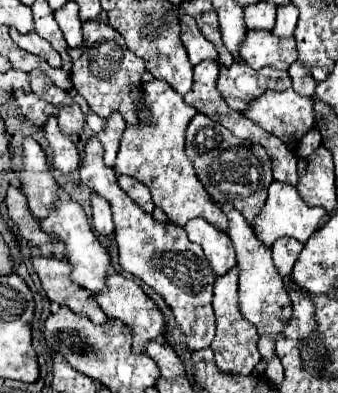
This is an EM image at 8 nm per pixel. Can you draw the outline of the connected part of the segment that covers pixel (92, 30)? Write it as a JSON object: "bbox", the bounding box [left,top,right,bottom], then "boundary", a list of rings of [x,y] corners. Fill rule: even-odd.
{"bbox":[67,22,147,122],"boundary":[[[83,22],[83,44],[69,48],[67,52],[73,58],[73,86],[89,102],[91,110],[103,118],[107,118],[111,112],[121,112],[127,122],[137,122],[137,110],[135,102],[131,102],[133,98],[129,96],[129,90],[143,84],[147,70],[145,62],[141,62],[141,58],[127,50],[121,34],[105,22]]]}

